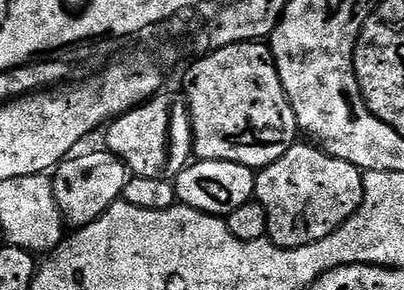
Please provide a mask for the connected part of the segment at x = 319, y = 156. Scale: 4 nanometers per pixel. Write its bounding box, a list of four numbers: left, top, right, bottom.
[255,144,364,250]

